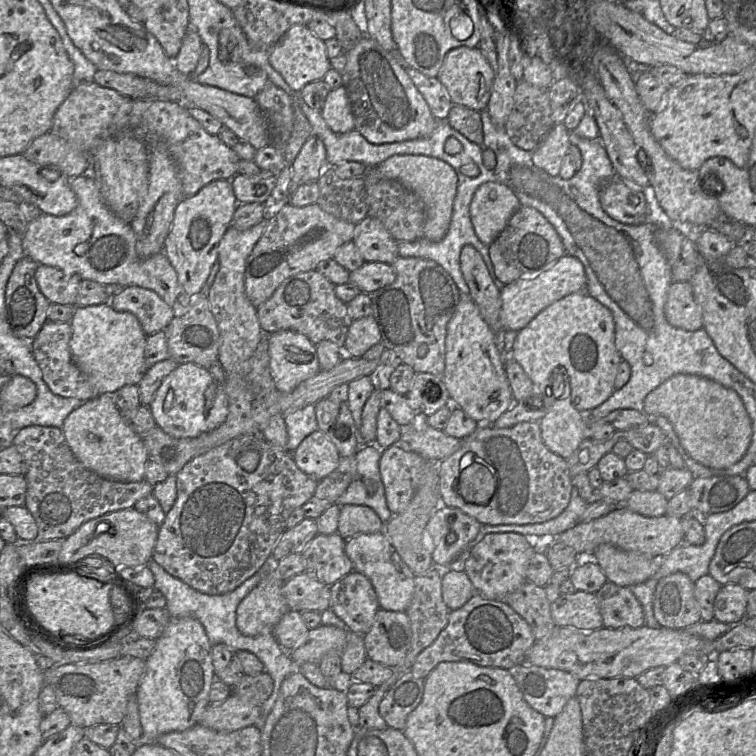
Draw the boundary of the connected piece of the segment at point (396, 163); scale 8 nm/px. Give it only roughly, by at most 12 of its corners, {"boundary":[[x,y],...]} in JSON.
{"boundary":[[393,155],[375,167],[421,200],[421,238],[441,241],[458,179],[438,158]]}

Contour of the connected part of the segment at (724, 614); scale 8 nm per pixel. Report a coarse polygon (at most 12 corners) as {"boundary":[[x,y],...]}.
{"boundary":[[726,584],[714,601],[714,619],[739,624],[748,590]]}

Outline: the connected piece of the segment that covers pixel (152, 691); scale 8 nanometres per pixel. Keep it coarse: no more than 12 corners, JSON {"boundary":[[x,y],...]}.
{"boundary":[[171,619],[136,691],[143,741],[198,724],[212,645]]}

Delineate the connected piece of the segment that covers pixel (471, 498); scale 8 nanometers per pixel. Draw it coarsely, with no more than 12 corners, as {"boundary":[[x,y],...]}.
{"boundary":[[473,462],[458,486],[465,501],[486,505],[496,479],[488,467]]}

